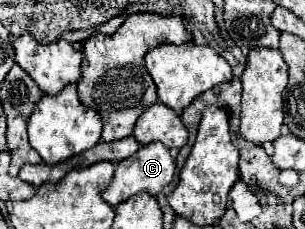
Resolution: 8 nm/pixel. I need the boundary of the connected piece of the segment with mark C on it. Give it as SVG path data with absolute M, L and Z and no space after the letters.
M153 142L153 146L141 146L137 150L137 154L133 154L133 158L127 158L125 162L117 164L113 182L103 192L103 200L109 206L117 206L117 204L125 202L127 198L131 198L131 196L135 196L137 192L143 192L143 190L155 196L173 180L173 174L175 174L175 160L169 154L169 150L165 146L161 146L161 142Z

